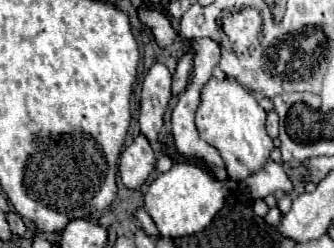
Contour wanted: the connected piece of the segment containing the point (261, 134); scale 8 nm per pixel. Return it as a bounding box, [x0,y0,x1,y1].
[196,77,274,181]

